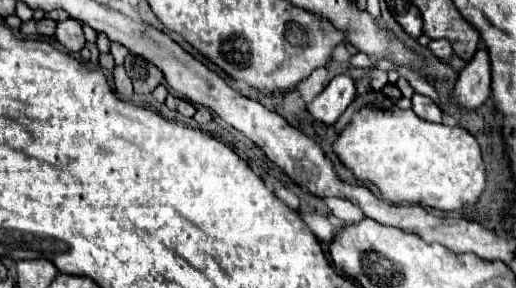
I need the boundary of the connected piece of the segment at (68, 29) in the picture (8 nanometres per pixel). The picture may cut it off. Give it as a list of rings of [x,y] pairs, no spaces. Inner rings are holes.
[[[69,18],[65,22],[57,22],[55,38],[71,52],[79,52],[85,46],[85,36],[81,30],[81,24],[73,18]]]

